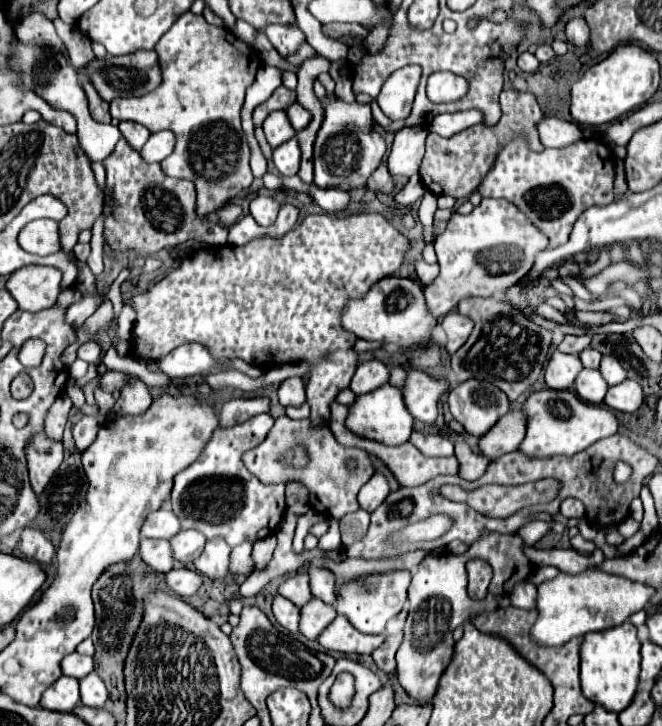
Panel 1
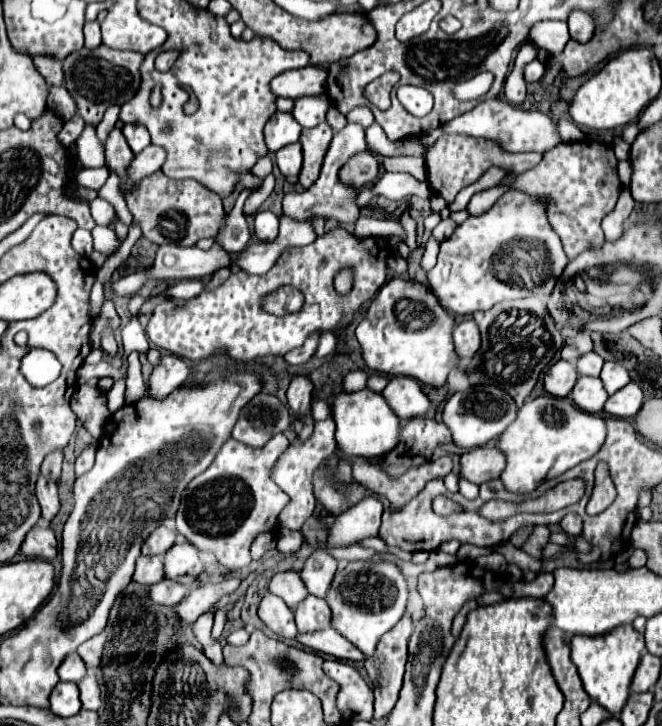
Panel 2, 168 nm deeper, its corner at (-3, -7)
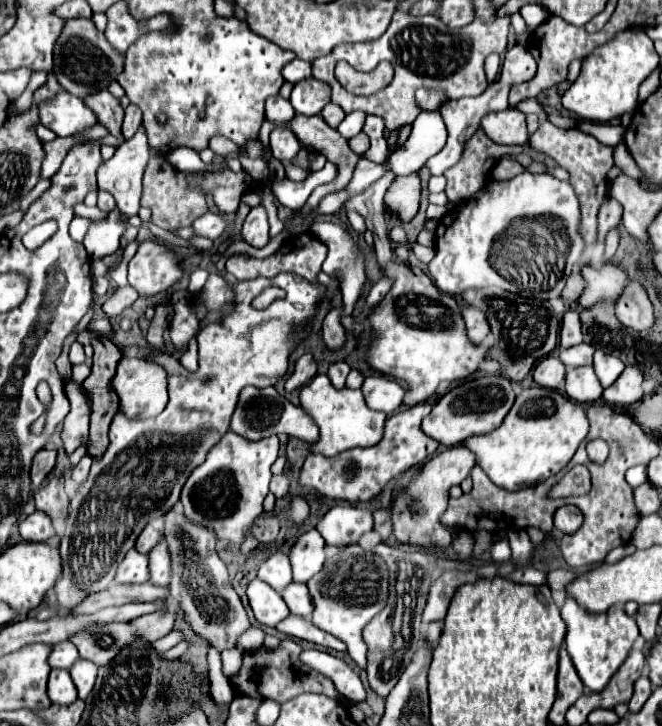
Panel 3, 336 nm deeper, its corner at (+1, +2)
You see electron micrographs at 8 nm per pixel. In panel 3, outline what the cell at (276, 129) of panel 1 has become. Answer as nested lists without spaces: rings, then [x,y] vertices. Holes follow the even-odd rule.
[[[273,95],[265,103],[265,117],[275,125],[287,125],[295,117],[295,109],[289,99],[283,99],[281,95]]]

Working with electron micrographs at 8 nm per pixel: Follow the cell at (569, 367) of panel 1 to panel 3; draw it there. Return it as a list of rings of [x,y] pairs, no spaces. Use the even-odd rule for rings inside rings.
[[[545,357],[533,371],[533,379],[537,385],[547,389],[563,389],[565,383],[565,365],[561,365],[559,357]]]

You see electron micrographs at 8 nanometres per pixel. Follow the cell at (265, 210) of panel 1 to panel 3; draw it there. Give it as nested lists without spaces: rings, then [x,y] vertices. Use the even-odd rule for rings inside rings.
[[[255,207],[251,209],[251,213],[247,215],[243,229],[241,229],[241,237],[245,243],[249,243],[255,249],[261,249],[267,245],[269,241],[269,223],[267,223],[267,213],[263,207]]]

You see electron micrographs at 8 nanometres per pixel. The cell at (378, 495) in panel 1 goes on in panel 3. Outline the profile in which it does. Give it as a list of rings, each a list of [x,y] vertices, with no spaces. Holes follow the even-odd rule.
[[[351,505],[331,507],[317,523],[317,531],[321,533],[325,543],[335,547],[357,543],[359,537],[371,529],[373,529],[371,511]]]

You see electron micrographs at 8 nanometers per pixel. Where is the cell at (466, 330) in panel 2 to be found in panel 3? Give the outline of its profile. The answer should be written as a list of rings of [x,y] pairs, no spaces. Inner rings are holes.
[[[463,307],[463,319],[467,323],[467,333],[473,343],[483,343],[483,339],[491,333],[485,313],[477,307]]]

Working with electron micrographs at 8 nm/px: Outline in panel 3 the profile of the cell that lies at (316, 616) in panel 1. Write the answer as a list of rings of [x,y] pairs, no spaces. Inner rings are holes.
[[[289,583],[283,589],[281,597],[293,615],[309,617],[309,613],[313,611],[313,601],[309,597],[309,589],[305,583]]]

